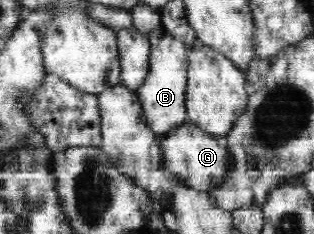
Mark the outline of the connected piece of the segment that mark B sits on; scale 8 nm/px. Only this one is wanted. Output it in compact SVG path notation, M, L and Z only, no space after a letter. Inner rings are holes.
M162 25L148 31L150 40L151 63L150 75L146 83L137 90L147 124L158 137L167 137L183 127L188 120L187 89L188 89L188 54L187 47L181 36L170 34Z

